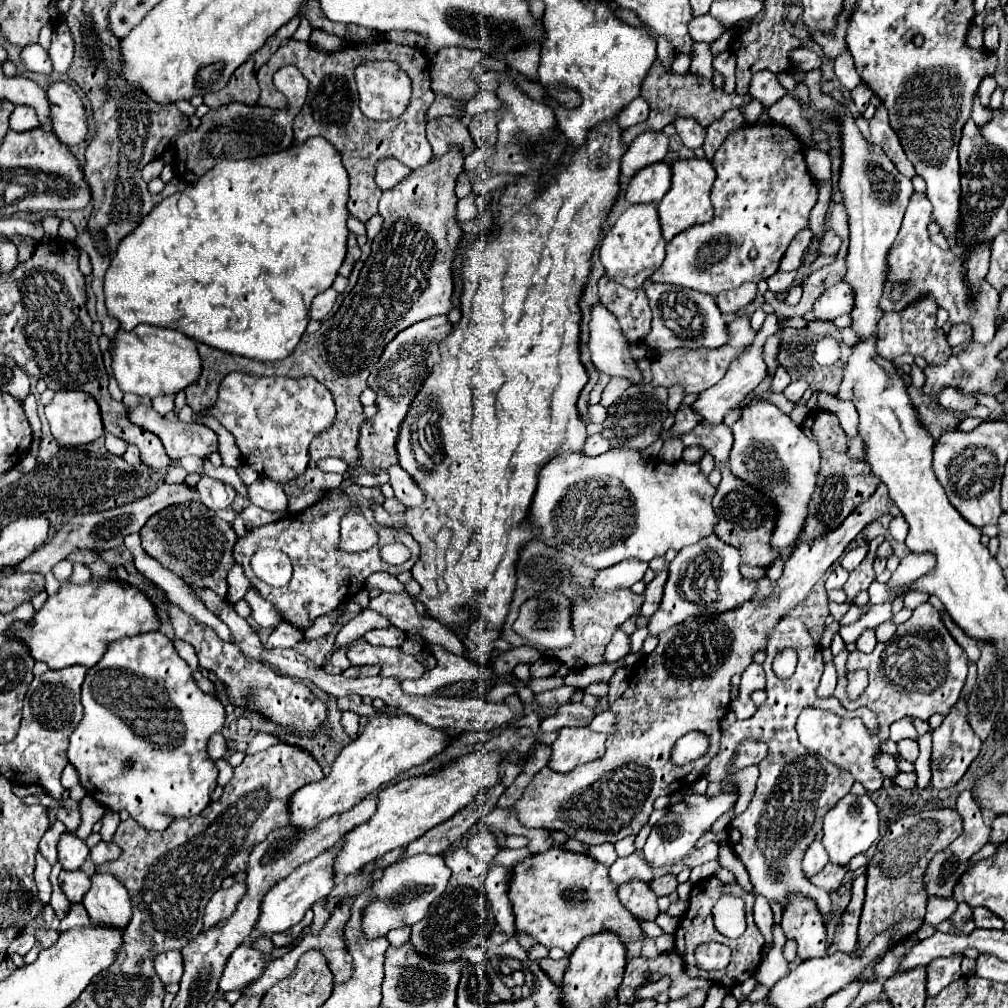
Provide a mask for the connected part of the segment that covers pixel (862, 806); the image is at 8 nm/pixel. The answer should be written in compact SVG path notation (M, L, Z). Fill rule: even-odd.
M846 794L842 802L838 802L828 814L824 816L824 848L830 854L830 862L834 864L848 864L848 860L856 854L864 854L872 842L878 838L878 808L872 802L870 796L856 796L856 794Z

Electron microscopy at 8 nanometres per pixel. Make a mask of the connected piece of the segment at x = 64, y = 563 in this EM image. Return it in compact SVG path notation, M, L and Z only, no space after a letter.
M60 560L54 568L52 568L52 574L58 582L66 582L68 576L72 574L72 562L70 560Z

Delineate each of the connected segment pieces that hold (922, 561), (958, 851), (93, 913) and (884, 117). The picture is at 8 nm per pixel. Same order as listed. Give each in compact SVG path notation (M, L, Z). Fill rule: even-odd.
M908 554L900 562L898 570L892 574L892 578L890 578L888 584L898 588L896 594L904 594L906 592L906 586L910 582L914 582L918 576L928 574L934 568L932 564L934 564L934 558L930 554Z
M962 792L956 800L956 810L960 812L962 820L964 820L964 834L954 840L942 854L936 854L936 858L932 858L932 862L928 864L928 870L924 874L924 880L928 882L926 886L926 892L928 896L950 896L952 894L952 888L954 884L960 880L964 868L966 868L966 862L970 860L970 856L974 852L978 852L984 844L990 842L990 836L992 836L992 828L984 824L982 820L982 812L980 812L980 806L976 802L976 798L972 796L972 792Z
M94 872L92 886L86 892L82 904L87 910L92 924L128 924L132 918L130 896L126 886L112 874Z
M878 104L874 116L868 120L868 124L870 124L870 140L884 150L884 154L898 166L898 170L904 176L912 178L914 176L914 166L908 162L908 158L906 158L906 154L900 146L900 140L890 126L888 110L886 110L884 104Z

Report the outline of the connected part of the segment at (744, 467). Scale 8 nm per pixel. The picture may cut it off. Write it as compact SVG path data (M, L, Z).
M756 402L746 406L732 426L734 446L730 452L730 470L742 482L748 482L756 488L764 498L768 498L778 516L772 532L770 546L778 552L778 558L768 568L768 578L776 582L784 570L784 558L780 552L794 548L804 530L804 522L808 516L808 502L816 492L816 480L820 472L820 452L816 442L808 440L798 424L790 420L788 414L780 412L772 402Z

